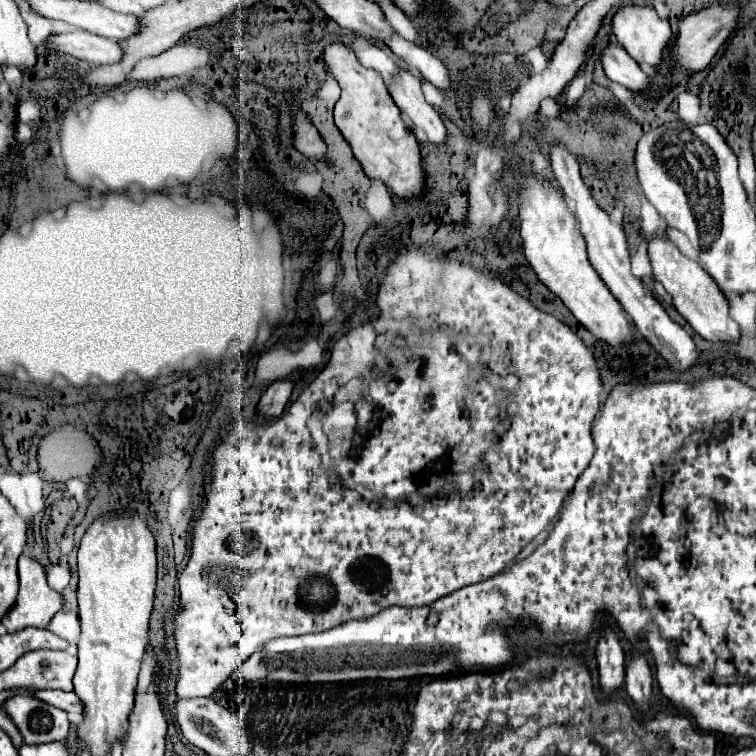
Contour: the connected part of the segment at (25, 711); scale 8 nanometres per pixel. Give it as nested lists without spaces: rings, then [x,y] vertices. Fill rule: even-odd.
[[[14,694],[4,700],[4,712],[20,730],[24,744],[64,742],[68,736],[68,716],[60,708],[52,708],[26,694]]]

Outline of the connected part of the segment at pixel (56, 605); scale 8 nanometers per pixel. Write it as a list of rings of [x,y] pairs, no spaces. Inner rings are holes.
[[[20,556],[18,560],[18,576],[20,576],[20,592],[10,608],[10,612],[4,616],[2,624],[6,626],[8,632],[20,632],[24,628],[46,628],[54,614],[62,608],[62,598],[58,592],[54,592],[48,582],[46,582],[46,570],[42,564],[30,560],[28,556]]]

